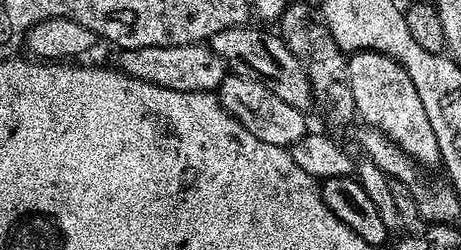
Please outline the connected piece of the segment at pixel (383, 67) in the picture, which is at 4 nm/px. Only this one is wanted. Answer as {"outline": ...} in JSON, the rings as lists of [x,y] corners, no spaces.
{"outline":[[[357,51],[347,60],[347,81],[351,85],[355,114],[368,127],[376,127],[389,137],[405,154],[415,160],[420,168],[440,166],[439,146],[433,134],[433,125],[429,125],[429,117],[425,114],[425,105],[421,105],[421,97],[417,97],[417,89],[413,81],[409,81],[409,73],[387,55],[376,51]]]}

